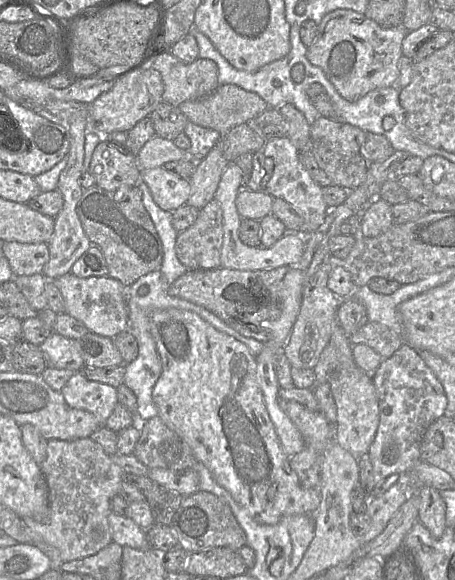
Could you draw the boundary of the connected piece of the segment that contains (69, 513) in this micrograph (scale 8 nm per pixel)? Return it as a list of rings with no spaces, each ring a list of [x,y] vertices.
[[[89,437],[51,439],[47,442],[46,458],[40,469],[48,486],[50,515],[45,523],[23,517],[25,526],[44,543],[56,547],[62,562],[92,556],[111,543],[110,501],[119,494],[124,473],[112,457]]]

